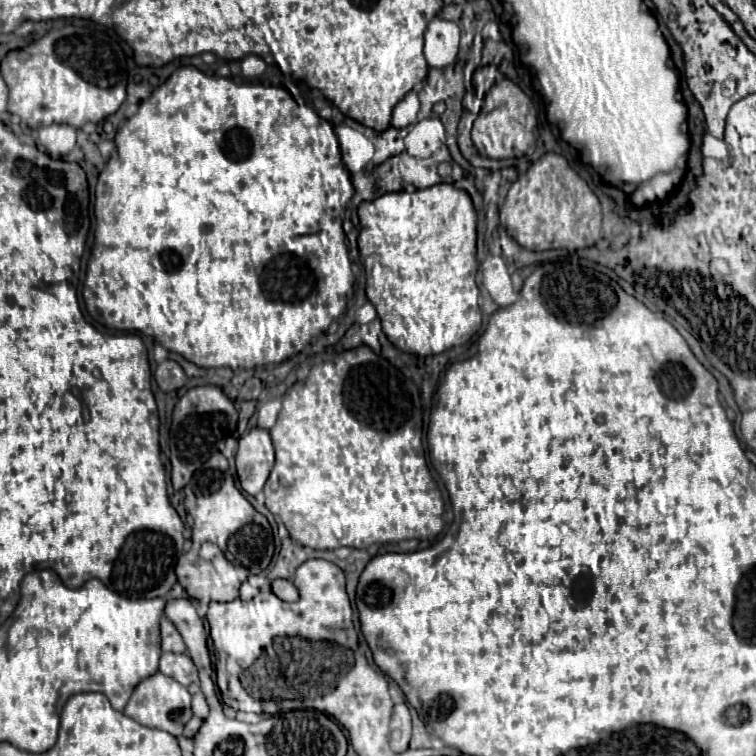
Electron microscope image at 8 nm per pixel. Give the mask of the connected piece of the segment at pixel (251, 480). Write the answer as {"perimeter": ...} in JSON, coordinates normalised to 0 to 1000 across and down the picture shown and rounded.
{"perimeter":[[[345,566],[329,569],[316,582],[316,595],[311,608],[313,608],[313,630],[319,646],[332,656],[345,651],[364,614],[361,585],[356,571]]]}

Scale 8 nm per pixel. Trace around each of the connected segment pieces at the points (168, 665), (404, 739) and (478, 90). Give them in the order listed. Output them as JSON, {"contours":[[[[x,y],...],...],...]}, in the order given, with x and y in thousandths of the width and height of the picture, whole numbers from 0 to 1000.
{"contours":[[[[216,862],[213,876],[210,876],[210,889],[234,899],[242,907],[250,907],[253,902],[261,902],[261,884],[255,873],[247,865],[229,865],[229,862]]],[[[522,931],[517,947],[517,989],[520,995],[536,995],[544,976],[544,944],[538,931]]],[[[653,86],[632,90],[624,104],[628,127],[634,131],[640,130],[642,124],[647,120],[661,99],[659,89]]]]}

